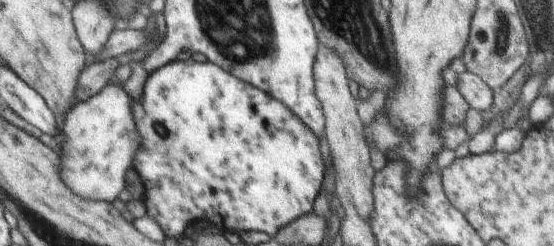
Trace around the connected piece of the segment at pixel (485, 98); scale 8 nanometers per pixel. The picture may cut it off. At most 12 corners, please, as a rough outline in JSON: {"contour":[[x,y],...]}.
{"contour":[[457,74],[455,88],[469,108],[489,109],[493,90],[476,74]]}

